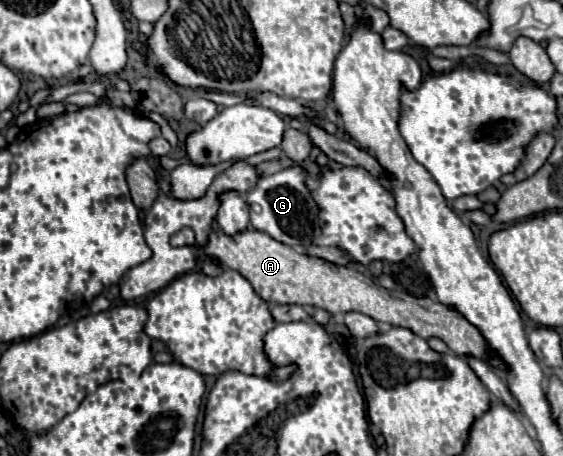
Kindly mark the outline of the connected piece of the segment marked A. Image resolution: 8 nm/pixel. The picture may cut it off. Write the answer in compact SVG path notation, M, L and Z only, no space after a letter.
M250 228L236 234L234 238L226 236L222 230L212 232L204 254L240 272L252 284L254 292L268 304L298 304L322 308L330 314L356 310L378 322L408 328L422 338L436 336L444 340L448 348L458 356L474 356L486 360L486 340L482 340L482 332L478 332L478 328L474 328L474 324L470 324L460 312L454 312L454 308L446 308L444 304L428 296L413 296L402 288L382 288L370 276L364 276L352 266L338 266L322 258L300 254L294 248L266 236L264 232Z

